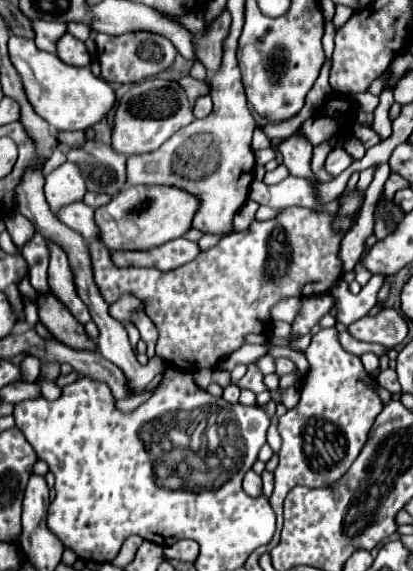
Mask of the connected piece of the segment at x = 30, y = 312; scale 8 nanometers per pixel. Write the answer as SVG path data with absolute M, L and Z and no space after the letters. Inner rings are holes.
M22 296L22 301L24 304L23 313L25 316L25 321L32 328L34 328L37 321L39 320L37 306L24 296Z

